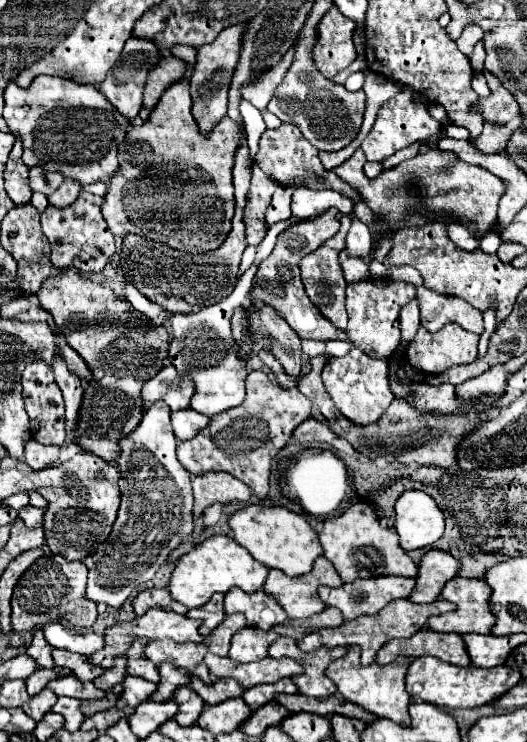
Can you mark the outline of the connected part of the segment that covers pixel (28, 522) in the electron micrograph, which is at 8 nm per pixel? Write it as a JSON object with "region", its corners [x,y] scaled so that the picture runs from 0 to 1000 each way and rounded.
{"region":[[[47,682],[47,685],[40,685],[36,690],[36,698],[47,704],[47,709],[51,712],[70,712],[70,709],[78,709],[82,706],[82,695],[85,695],[85,687],[82,685],[66,685],[66,682]]]}

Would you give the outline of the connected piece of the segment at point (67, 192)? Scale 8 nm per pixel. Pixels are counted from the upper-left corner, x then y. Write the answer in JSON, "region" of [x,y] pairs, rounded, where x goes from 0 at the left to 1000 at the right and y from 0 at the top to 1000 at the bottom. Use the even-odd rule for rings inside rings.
{"region":[[[123,240],[120,248],[93,264],[93,275],[108,278],[108,280],[123,280],[146,267],[150,259],[154,259],[154,248],[139,240]]]}

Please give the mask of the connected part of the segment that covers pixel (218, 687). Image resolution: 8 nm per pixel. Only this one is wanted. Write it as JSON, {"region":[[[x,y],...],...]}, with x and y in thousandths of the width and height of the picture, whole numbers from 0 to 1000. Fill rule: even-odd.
{"region":[[[366,914],[366,922],[359,922],[393,949],[419,949],[438,941],[457,941],[465,927],[450,916],[412,916],[408,922],[393,925],[385,916]]]}

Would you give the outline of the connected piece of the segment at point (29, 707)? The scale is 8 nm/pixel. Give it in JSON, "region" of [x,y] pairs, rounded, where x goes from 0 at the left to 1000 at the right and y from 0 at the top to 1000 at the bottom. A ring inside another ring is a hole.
{"region":[[[85,927],[85,933],[78,933],[78,938],[66,938],[55,949],[47,949],[44,960],[55,962],[66,973],[74,973],[78,965],[85,965],[89,960],[97,960],[97,954],[104,951],[104,946],[108,946],[104,933],[97,933],[93,927]]]}

